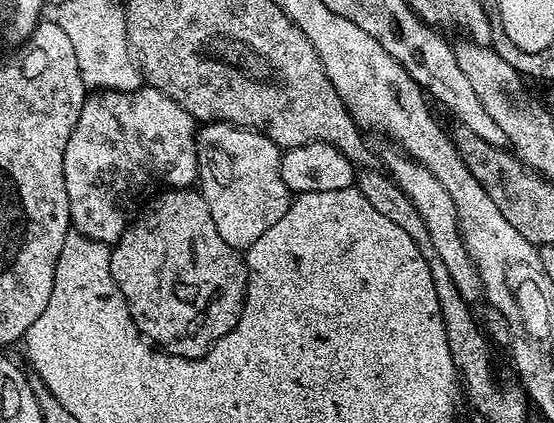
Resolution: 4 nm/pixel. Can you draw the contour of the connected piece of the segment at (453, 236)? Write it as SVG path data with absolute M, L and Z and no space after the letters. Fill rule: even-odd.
M387 145L383 155L381 151L381 163L384 163L382 166L386 174L390 175L409 197L409 201L421 215L421 221L425 221L425 229L429 229L429 239L433 241L433 247L437 249L437 255L444 262L445 269L449 269L449 277L453 285L457 285L461 297L469 304L474 304L475 299L482 300L485 294L481 273L477 271L477 265L473 265L473 257L469 257L469 249L465 249L465 241L461 237L459 228L457 205L453 205L453 197L449 197L445 185L441 185L441 181L437 181L437 177L433 177L433 173L429 173L425 165L408 157L397 145Z

